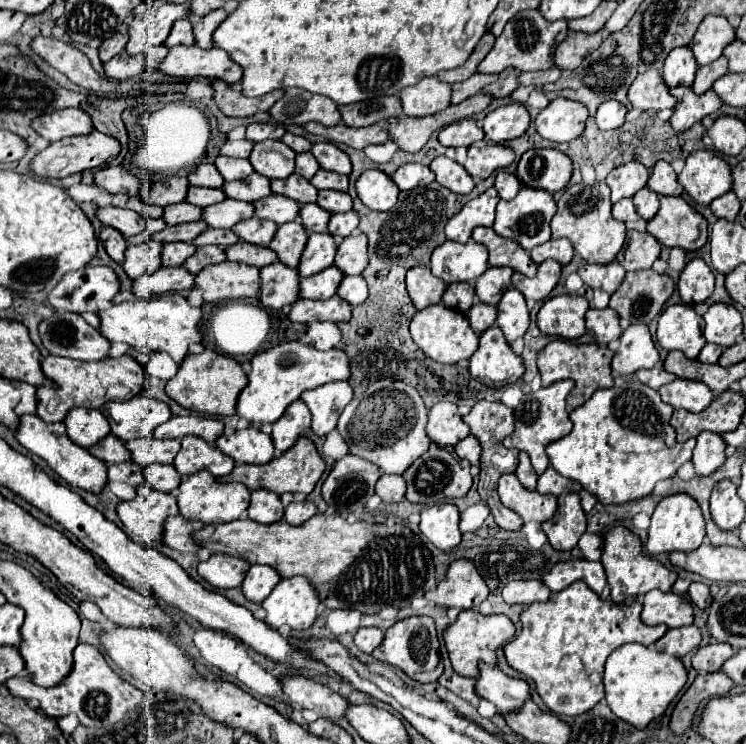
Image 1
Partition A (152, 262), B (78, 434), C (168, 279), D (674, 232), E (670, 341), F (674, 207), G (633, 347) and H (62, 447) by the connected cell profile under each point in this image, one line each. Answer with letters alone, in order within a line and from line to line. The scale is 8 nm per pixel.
A
B
C
D F
E
G
H

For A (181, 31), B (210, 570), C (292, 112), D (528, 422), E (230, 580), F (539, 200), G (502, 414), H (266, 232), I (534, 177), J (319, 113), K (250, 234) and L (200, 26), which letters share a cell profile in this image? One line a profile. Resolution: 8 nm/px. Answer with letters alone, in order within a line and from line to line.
A
B E
C J
D
F
G
H K
I
L

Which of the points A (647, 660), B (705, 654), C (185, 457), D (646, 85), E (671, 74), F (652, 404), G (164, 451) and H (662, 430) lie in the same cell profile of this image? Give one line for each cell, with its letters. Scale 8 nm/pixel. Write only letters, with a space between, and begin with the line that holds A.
A
B
C
D
E
F H
G

